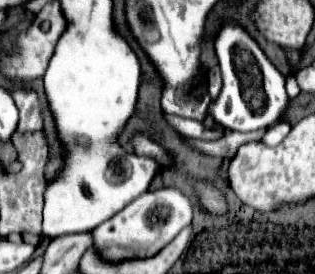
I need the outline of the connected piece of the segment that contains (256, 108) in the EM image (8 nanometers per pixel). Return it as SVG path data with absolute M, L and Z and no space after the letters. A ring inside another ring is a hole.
M229 20L221 26L215 36L215 54L223 74L223 90L219 98L211 102L209 116L223 128L237 132L253 132L281 120L289 100L285 92L285 76L269 62L255 38L251 38L239 22Z

